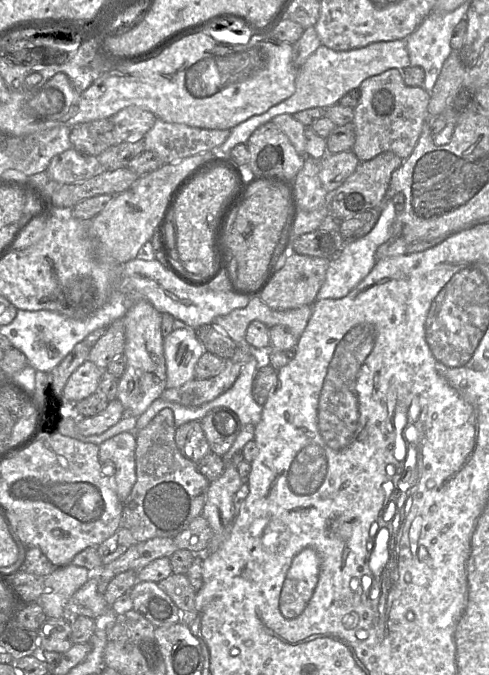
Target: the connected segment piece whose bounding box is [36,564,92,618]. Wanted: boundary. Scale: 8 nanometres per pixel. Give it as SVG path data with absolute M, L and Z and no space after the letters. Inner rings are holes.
M69 564L55 567L44 577L43 592L36 602L43 608L46 617L65 618L68 601L91 575L86 568Z

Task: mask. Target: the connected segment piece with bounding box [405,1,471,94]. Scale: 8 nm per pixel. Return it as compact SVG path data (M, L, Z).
M467 1L457 9L447 13L431 13L408 35L407 49L410 66L423 68L425 79L423 88L431 94L442 66L452 52L450 40L455 26L466 18L471 2Z

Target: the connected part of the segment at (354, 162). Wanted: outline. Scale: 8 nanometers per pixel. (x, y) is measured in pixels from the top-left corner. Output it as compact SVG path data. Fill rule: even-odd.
M352 150L326 154L321 159L319 178L327 192L337 189L357 168L360 163Z

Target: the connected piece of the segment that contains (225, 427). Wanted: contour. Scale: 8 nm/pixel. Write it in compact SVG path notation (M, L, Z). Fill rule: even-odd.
M226 407L209 411L199 422L211 452L220 457L228 452L242 428L237 414Z

